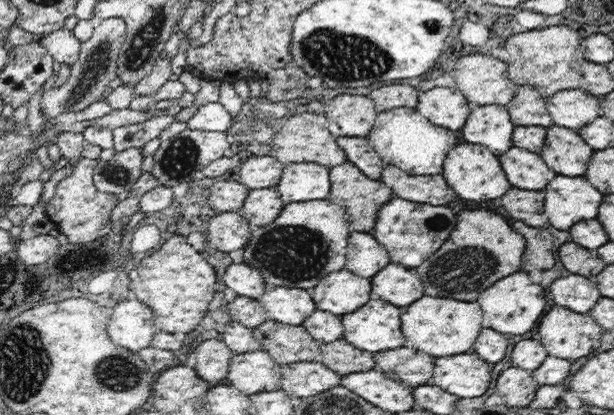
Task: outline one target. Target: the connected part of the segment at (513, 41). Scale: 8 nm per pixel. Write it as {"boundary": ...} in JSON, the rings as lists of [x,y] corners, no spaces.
{"boundary":[[[548,26],[510,36],[506,40],[510,80],[520,87],[536,87],[544,98],[552,97],[561,90],[580,88],[581,66],[585,61],[581,49],[582,37],[568,26]]]}

